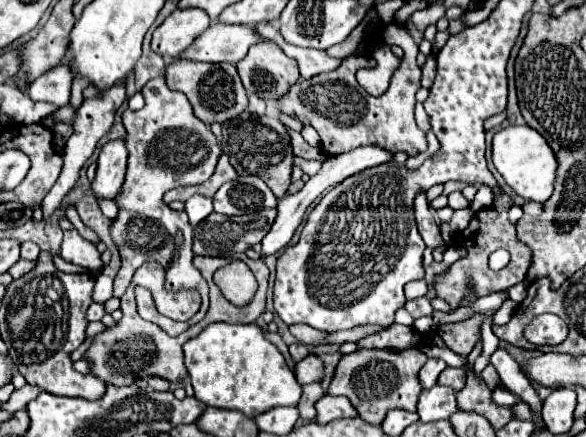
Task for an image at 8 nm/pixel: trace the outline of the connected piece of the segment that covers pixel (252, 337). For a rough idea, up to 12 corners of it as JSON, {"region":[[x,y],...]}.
{"region":[[257,324],[183,346],[195,398],[259,416],[301,386]]}

